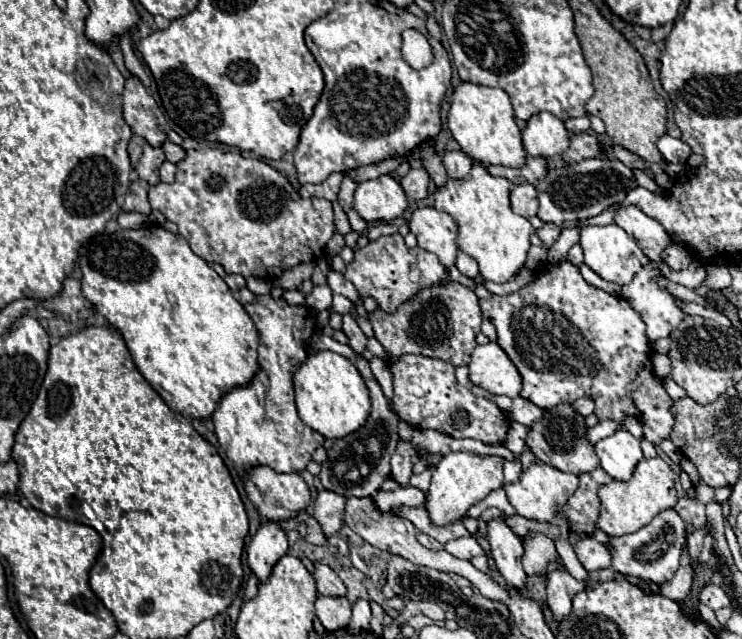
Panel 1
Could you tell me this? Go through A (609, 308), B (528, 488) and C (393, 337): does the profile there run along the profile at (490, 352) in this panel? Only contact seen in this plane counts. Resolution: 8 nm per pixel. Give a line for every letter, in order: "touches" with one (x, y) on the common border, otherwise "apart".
A: touches (513, 364)
B: apart
C: touches (471, 355)

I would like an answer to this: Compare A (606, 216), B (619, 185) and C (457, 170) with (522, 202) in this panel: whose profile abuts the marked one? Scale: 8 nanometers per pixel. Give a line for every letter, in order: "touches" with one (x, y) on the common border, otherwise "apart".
A: apart
B: touches (537, 198)
C: apart

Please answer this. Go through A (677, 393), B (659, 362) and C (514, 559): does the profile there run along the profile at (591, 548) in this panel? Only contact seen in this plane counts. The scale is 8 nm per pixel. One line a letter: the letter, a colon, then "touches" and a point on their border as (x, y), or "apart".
A: apart
B: apart
C: apart

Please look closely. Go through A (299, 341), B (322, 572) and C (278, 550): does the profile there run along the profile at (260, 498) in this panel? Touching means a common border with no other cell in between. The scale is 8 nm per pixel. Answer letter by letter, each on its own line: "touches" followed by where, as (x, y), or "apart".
A: touches (272, 469)
B: apart
C: touches (273, 521)

